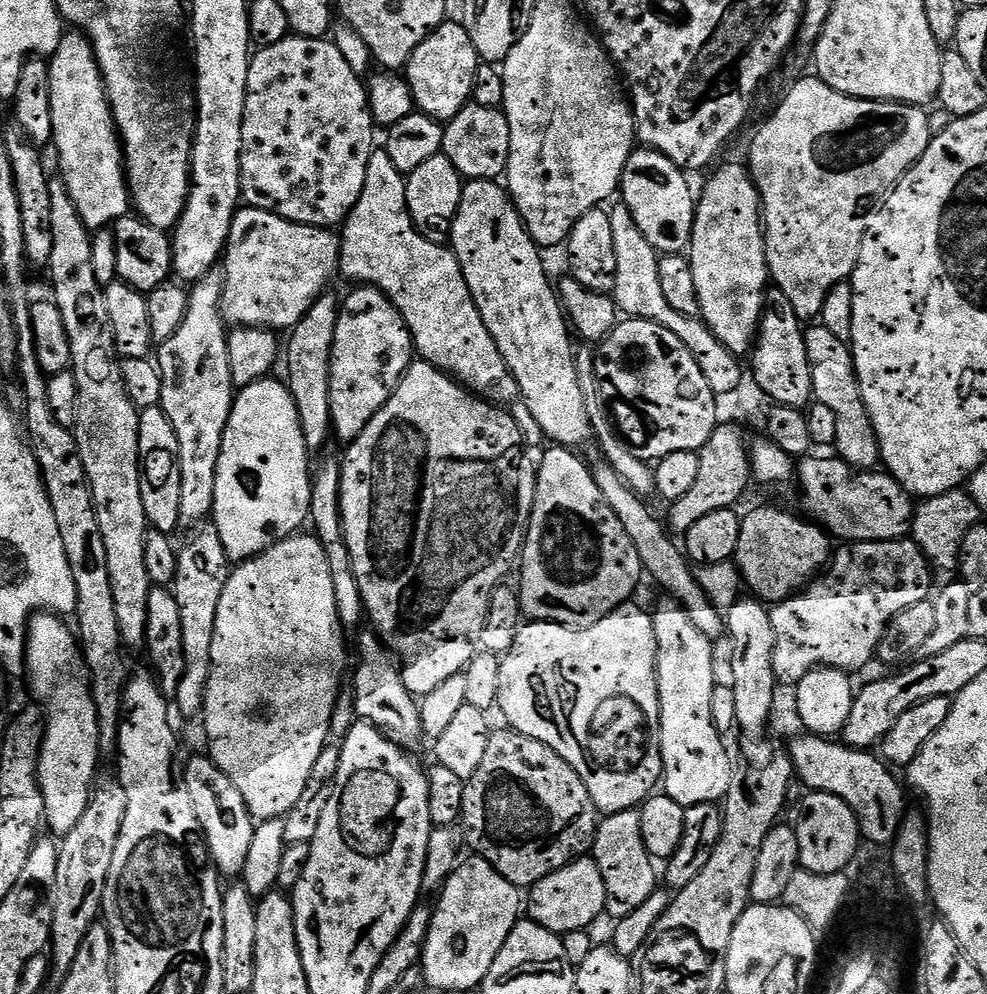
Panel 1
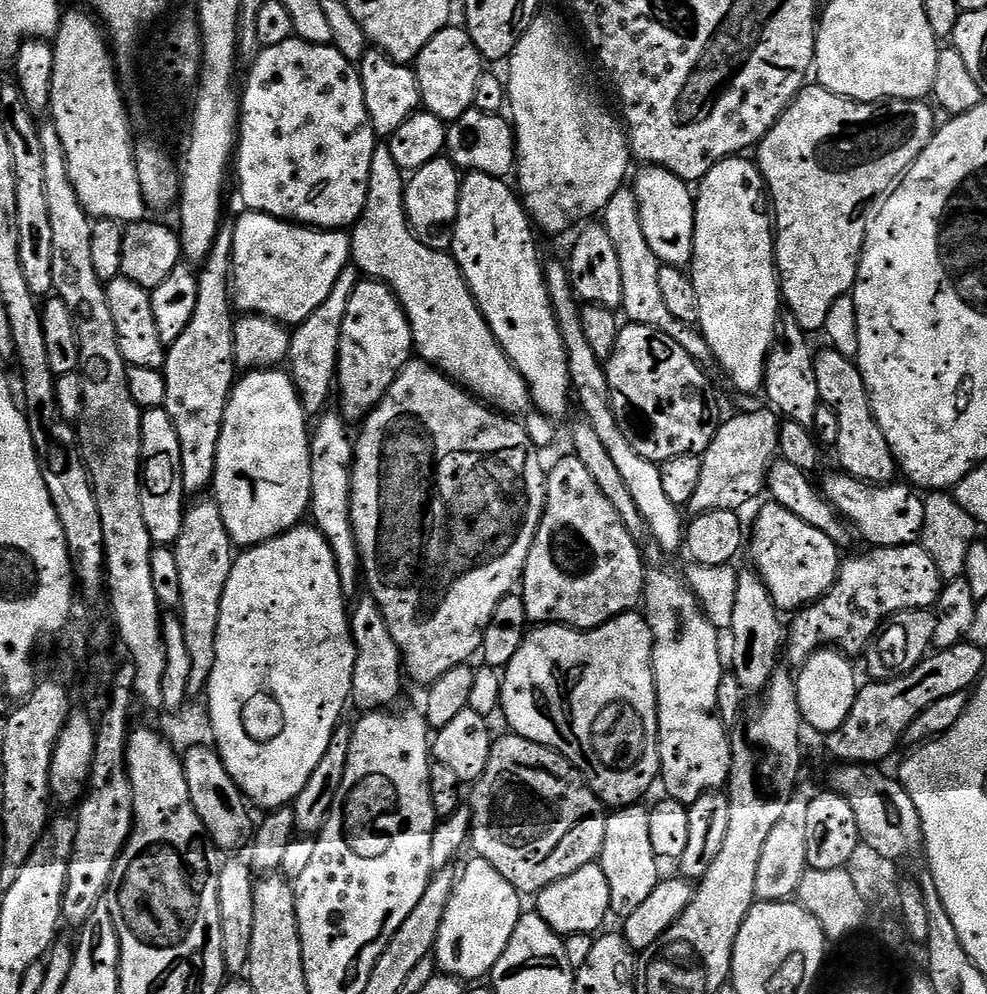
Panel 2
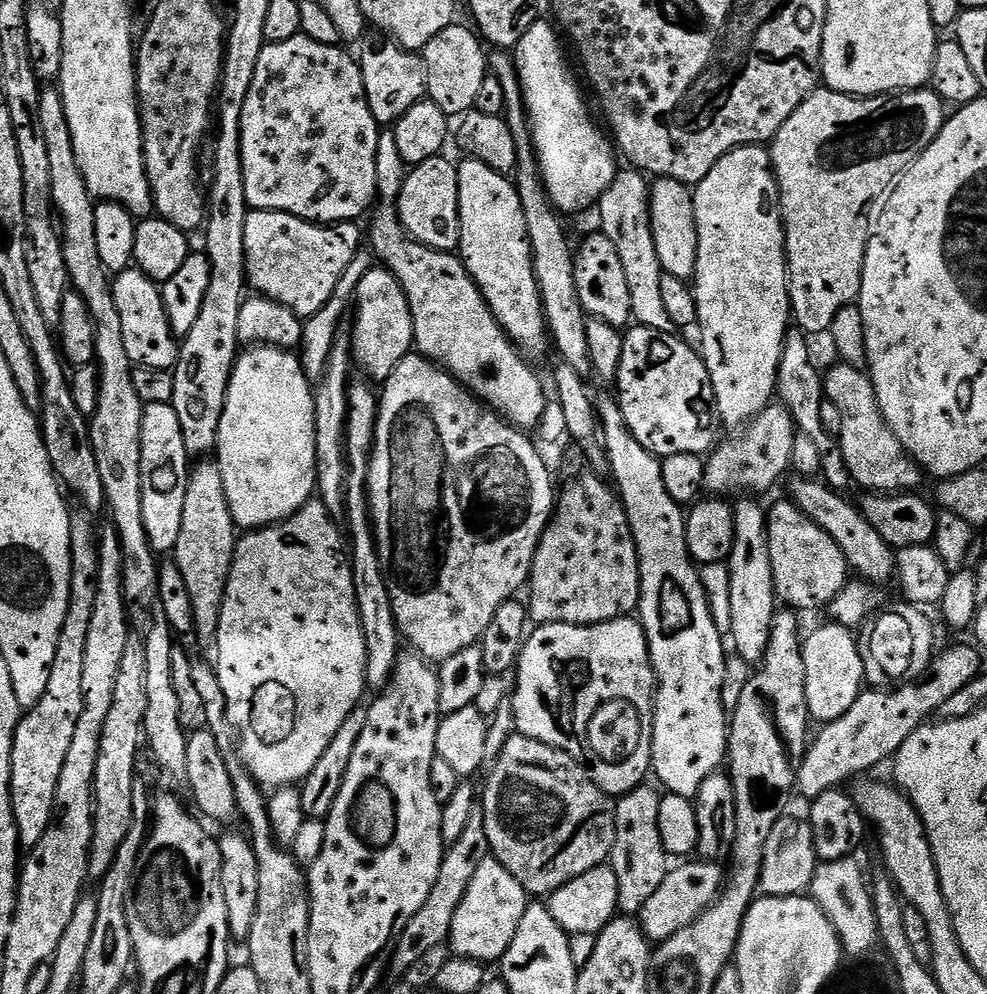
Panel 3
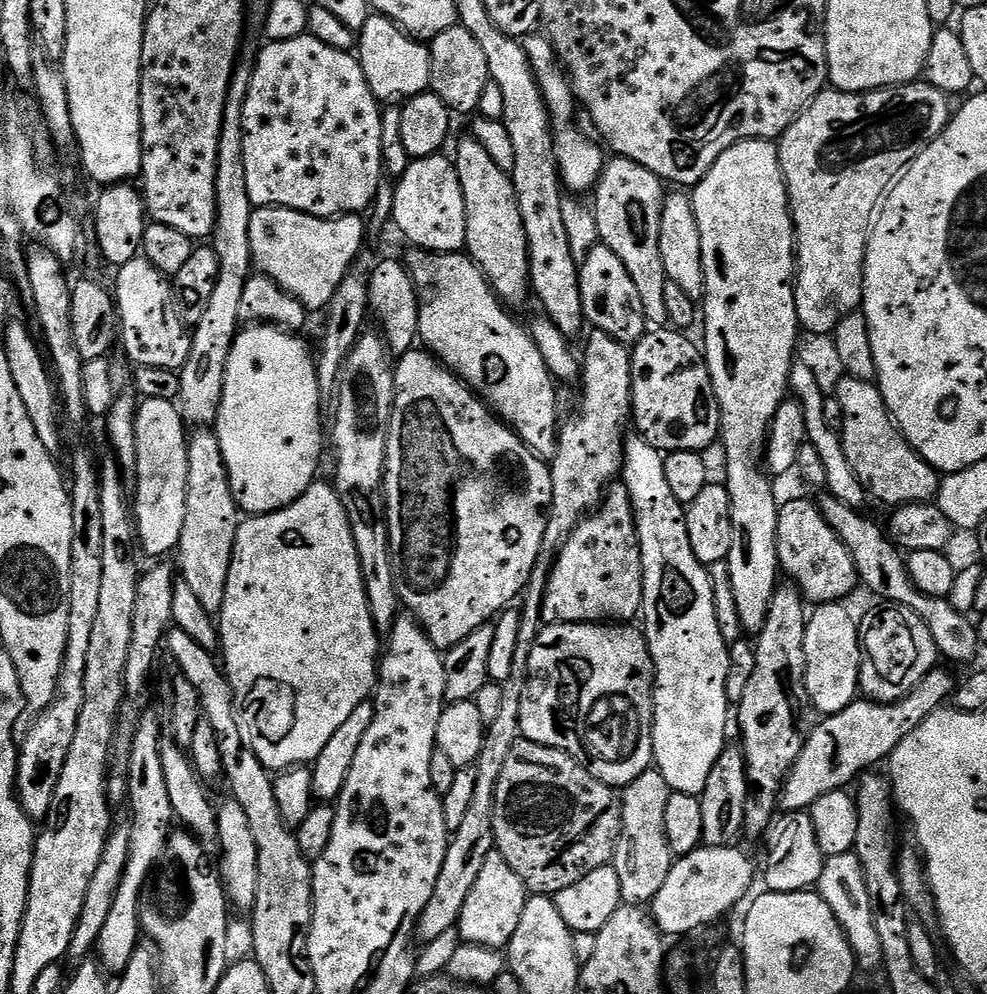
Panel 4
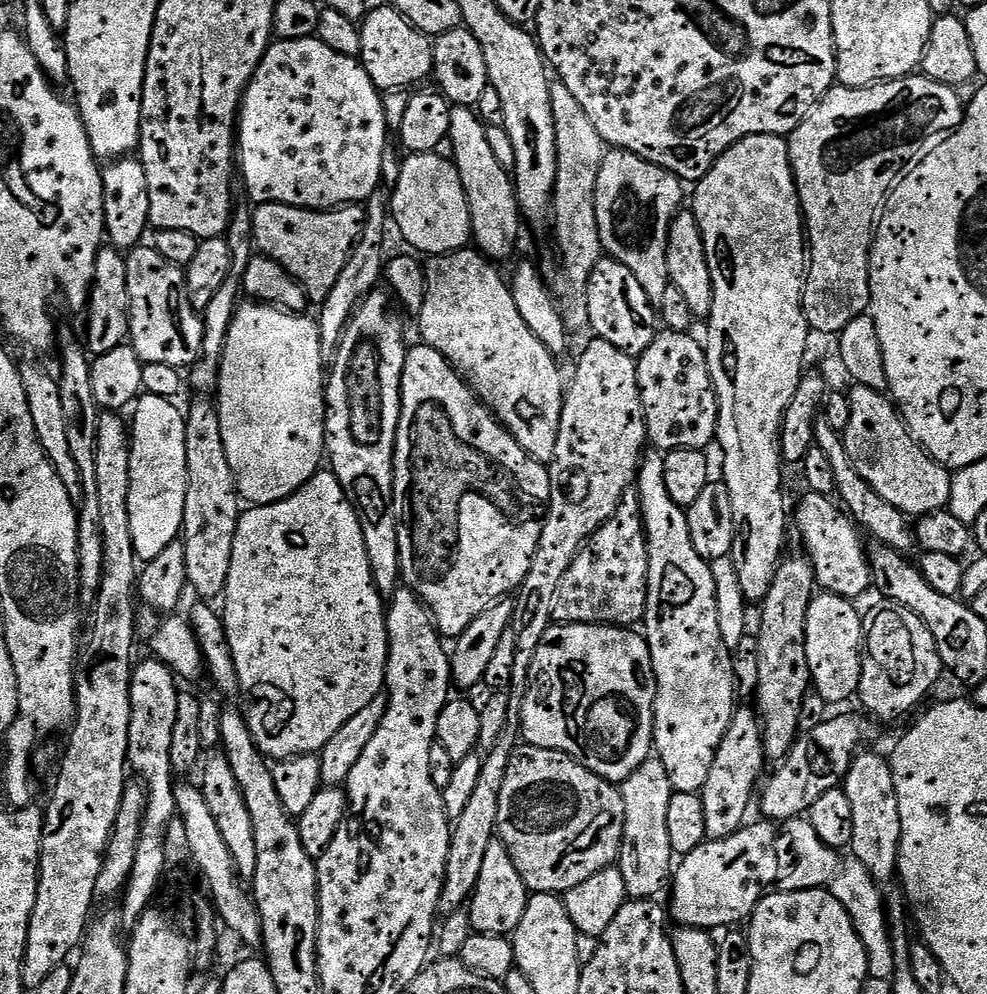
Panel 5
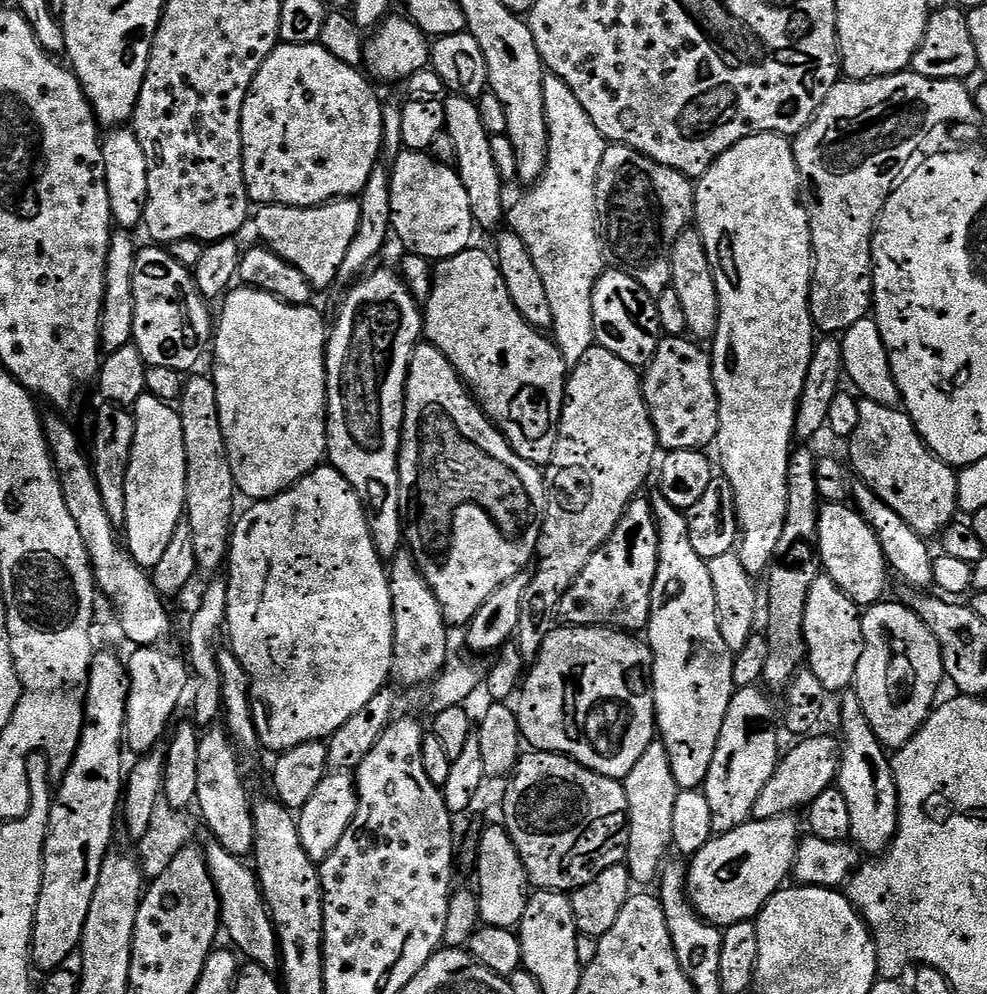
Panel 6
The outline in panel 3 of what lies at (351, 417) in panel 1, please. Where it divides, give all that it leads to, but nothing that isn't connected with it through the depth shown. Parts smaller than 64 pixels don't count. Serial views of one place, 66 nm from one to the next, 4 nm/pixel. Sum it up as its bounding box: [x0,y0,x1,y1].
[350,266,416,382]

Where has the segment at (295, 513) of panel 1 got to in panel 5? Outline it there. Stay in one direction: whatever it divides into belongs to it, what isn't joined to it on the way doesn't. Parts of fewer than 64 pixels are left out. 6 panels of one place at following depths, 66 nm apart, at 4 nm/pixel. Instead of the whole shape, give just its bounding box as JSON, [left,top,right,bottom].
[218,302,326,506]

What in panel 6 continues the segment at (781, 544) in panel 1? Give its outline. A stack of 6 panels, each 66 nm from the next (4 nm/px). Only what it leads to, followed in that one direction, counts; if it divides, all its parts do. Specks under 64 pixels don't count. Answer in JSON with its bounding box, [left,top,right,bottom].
[818,503,890,605]

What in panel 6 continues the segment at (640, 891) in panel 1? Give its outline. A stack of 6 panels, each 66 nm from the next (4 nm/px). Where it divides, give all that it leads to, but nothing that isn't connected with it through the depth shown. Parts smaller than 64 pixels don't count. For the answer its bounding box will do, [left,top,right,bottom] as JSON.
[622,742,681,885]

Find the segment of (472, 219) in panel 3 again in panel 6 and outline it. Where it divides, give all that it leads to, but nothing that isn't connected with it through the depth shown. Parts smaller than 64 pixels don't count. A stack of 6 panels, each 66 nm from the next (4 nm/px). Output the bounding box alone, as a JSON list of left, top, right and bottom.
[444,95,506,228]

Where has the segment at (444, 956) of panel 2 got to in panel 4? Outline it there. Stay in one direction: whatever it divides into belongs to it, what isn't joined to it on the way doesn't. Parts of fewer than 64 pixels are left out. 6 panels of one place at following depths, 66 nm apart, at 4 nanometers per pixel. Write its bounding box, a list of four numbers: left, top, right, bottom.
[458,850,529,950]

